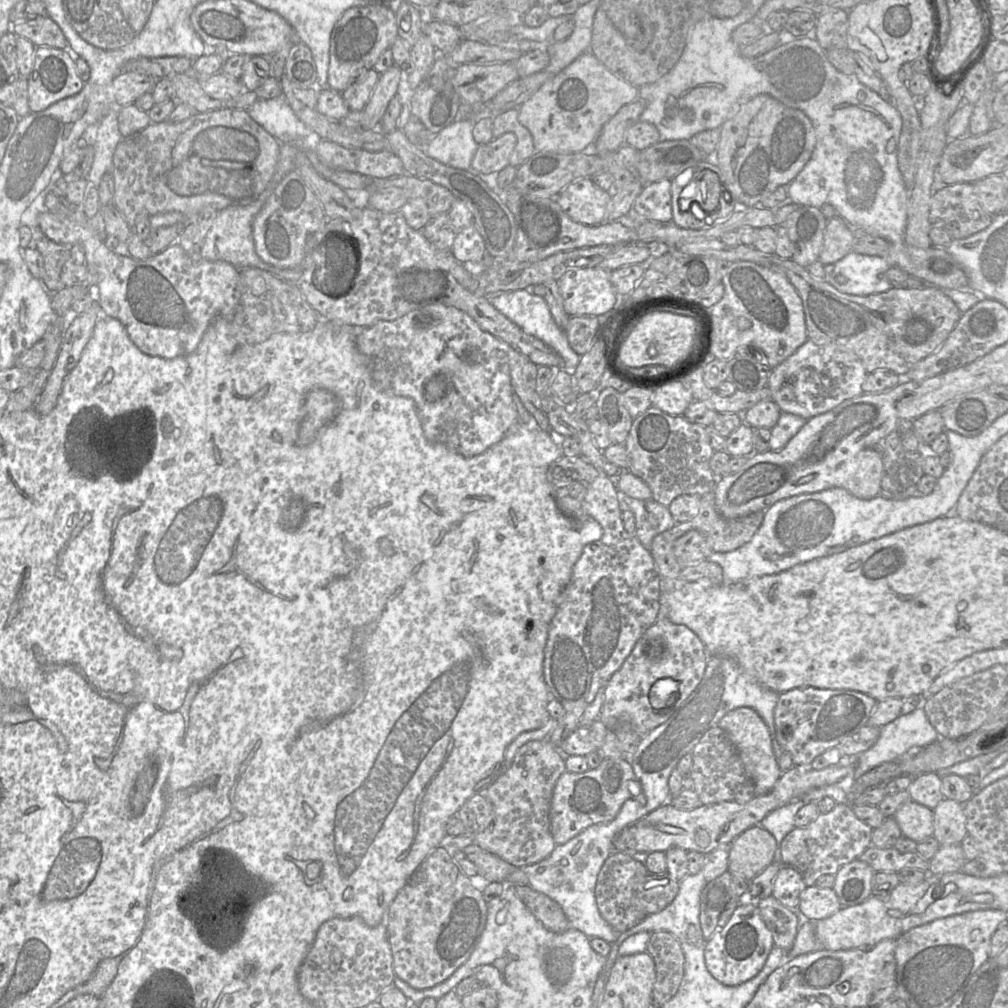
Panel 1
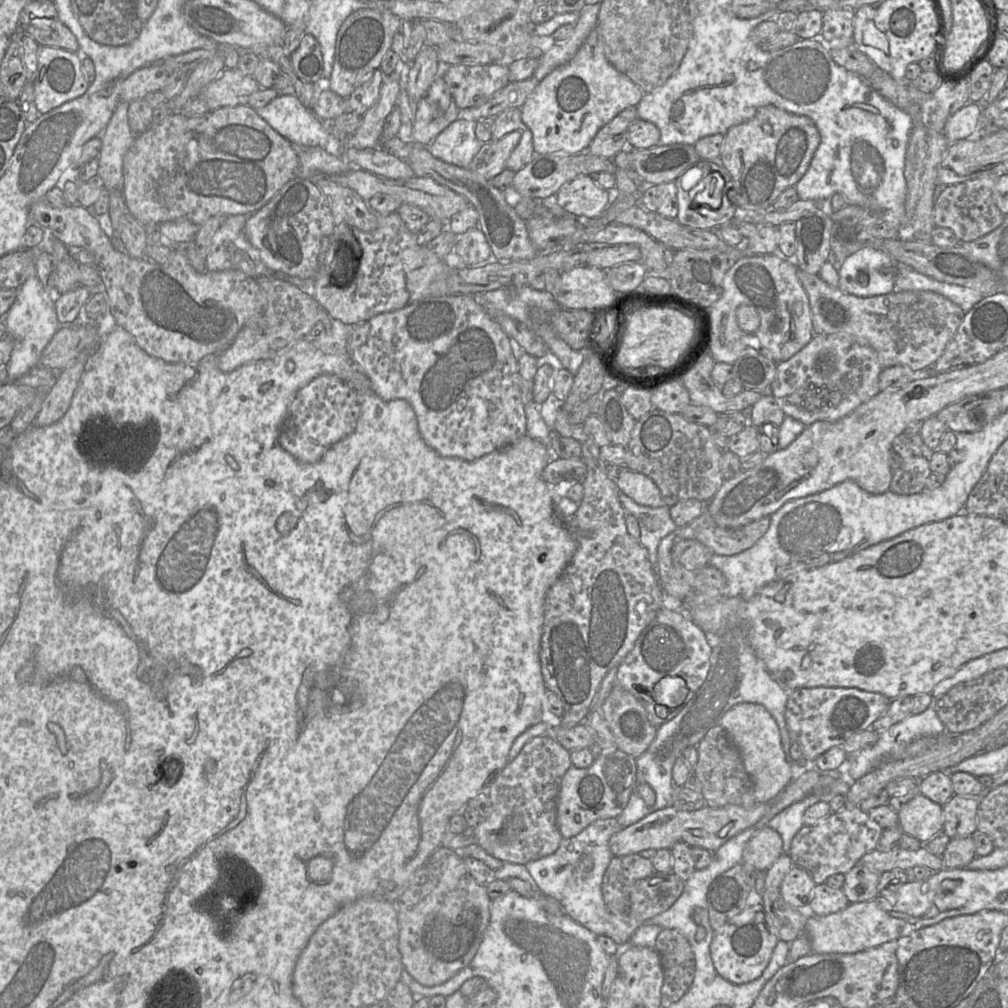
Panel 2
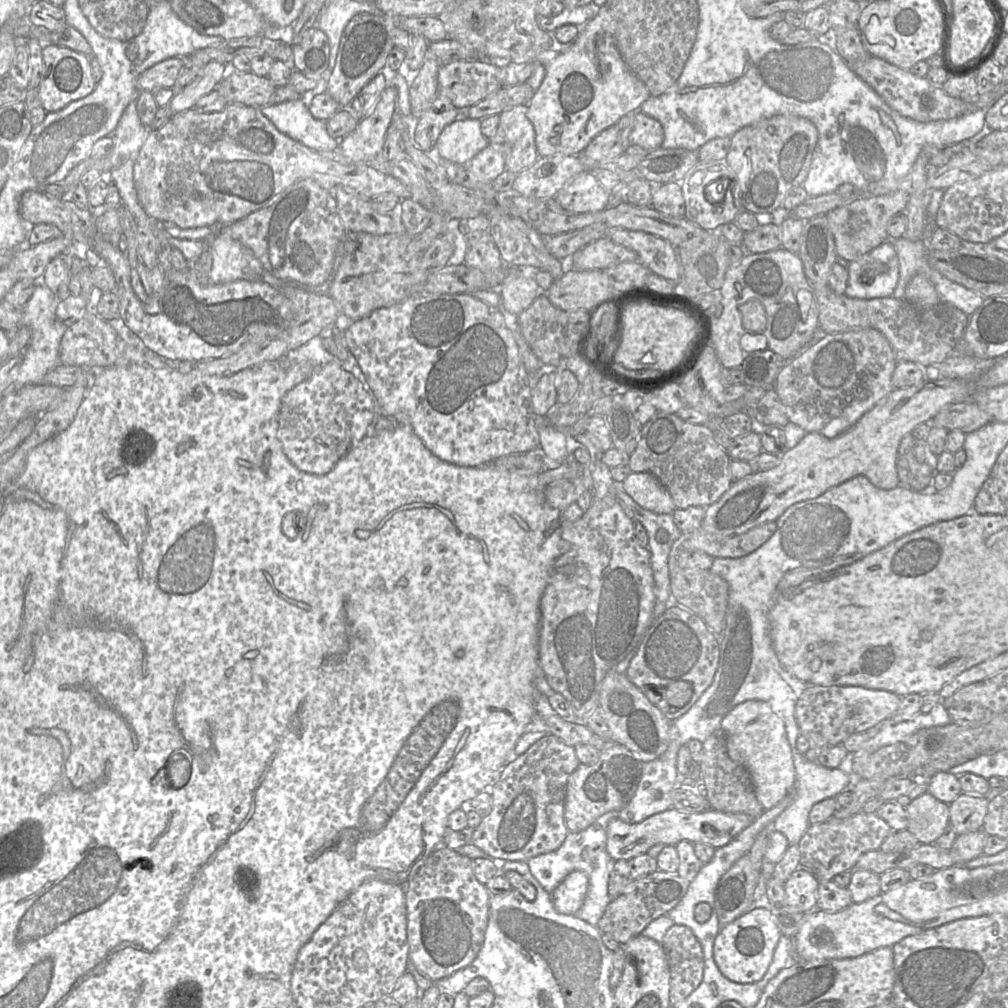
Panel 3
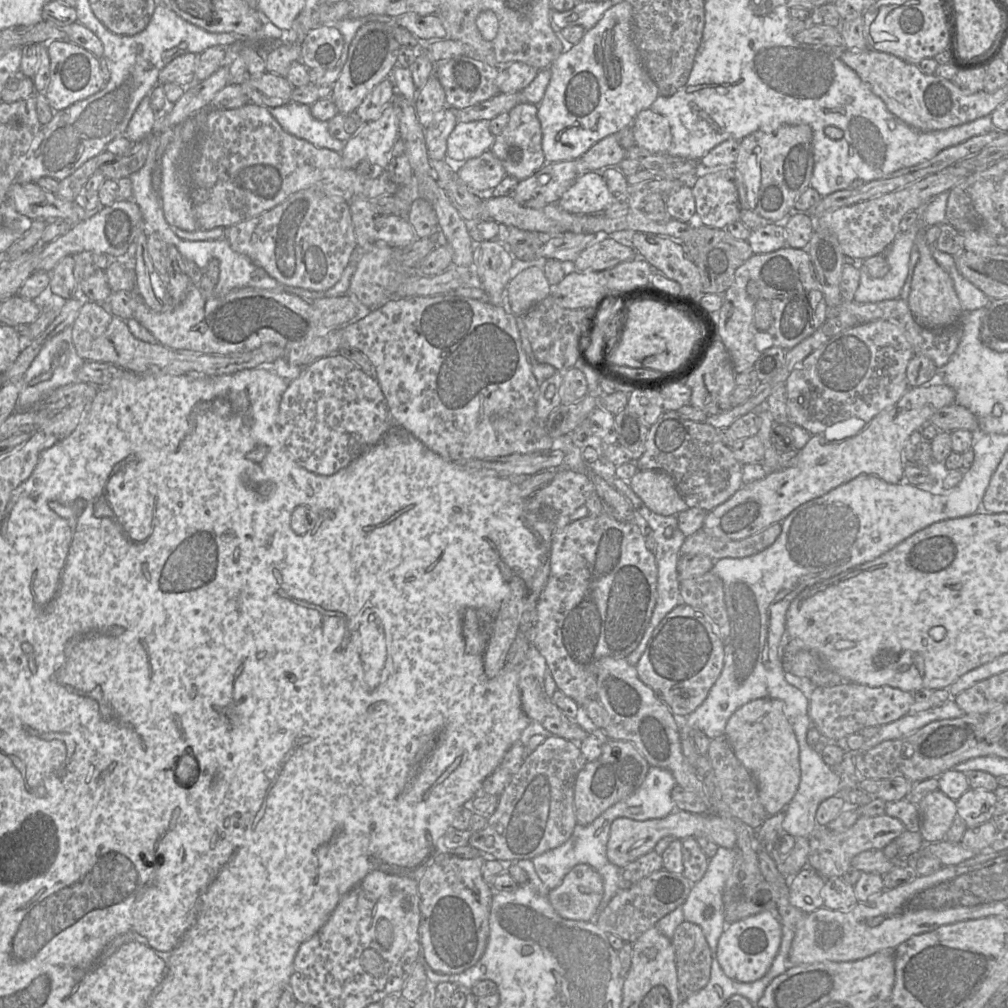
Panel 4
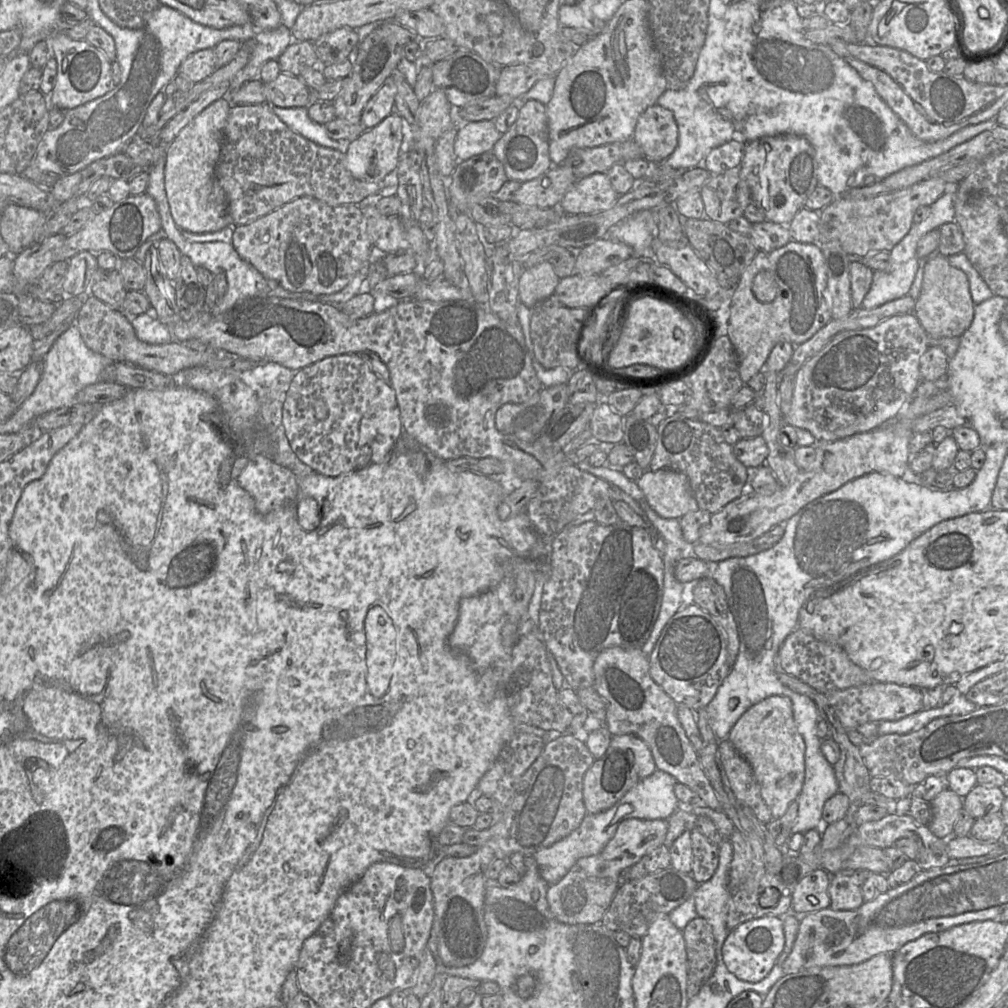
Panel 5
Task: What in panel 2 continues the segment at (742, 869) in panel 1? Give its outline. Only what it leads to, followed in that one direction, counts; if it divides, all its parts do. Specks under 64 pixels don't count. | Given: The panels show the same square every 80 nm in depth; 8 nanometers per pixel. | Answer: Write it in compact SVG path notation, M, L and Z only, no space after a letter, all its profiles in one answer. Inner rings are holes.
M765 826L747 842L742 863L744 867L751 865L757 871L766 871L782 853L782 837L776 830Z

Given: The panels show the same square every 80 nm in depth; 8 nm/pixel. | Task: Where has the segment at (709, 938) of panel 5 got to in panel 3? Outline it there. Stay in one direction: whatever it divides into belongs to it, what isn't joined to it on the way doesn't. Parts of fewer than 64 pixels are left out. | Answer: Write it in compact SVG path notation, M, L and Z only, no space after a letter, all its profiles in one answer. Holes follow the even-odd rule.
M674 924L665 933L661 945L670 970L670 1004L686 999L702 982L704 954L690 928Z

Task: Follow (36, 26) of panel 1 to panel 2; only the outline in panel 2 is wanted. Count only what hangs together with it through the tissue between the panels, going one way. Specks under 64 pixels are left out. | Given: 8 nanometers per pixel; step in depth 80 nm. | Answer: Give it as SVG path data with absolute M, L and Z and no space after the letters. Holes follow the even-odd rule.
M43 20L42 26L20 25L18 34L27 34L40 46L51 46L72 52L79 52L74 34L59 20Z

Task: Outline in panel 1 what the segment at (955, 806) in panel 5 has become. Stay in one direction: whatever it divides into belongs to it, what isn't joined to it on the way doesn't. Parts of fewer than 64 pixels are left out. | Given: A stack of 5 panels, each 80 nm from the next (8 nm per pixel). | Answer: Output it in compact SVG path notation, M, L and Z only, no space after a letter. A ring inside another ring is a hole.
M909 799L903 803L893 815L899 825L902 836L916 843L933 836L933 810Z

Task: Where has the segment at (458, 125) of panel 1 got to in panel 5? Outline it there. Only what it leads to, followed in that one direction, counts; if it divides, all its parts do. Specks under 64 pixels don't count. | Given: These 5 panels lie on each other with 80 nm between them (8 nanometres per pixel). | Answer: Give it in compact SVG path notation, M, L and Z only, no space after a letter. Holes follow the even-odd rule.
M492 120L467 122L462 125L458 128L454 142L458 163L491 152L501 136Z

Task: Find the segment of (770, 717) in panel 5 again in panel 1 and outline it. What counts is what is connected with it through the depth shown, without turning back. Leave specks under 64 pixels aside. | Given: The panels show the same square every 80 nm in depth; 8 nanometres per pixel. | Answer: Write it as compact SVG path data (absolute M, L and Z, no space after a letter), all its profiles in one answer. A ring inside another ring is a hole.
M739 707L726 713L718 723L735 745L745 770L754 785L755 796L767 793L782 774L773 750L773 736L760 715L750 707Z

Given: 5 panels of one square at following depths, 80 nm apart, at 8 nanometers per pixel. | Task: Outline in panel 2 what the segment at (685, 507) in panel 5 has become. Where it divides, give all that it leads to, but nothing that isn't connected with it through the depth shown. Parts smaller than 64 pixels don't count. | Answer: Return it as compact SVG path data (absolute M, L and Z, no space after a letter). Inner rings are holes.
M627 470L617 479L616 485L620 492L638 504L653 508L665 505L658 486L642 473Z

